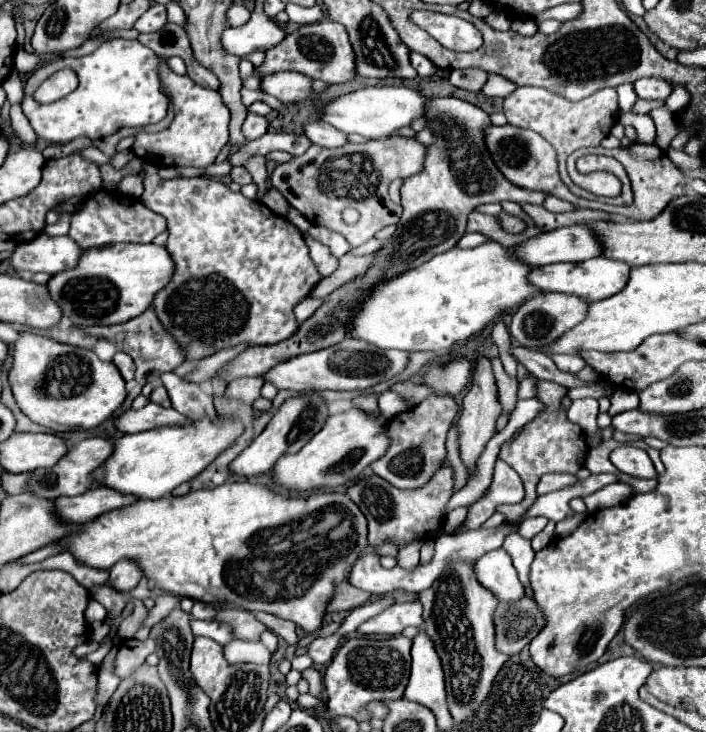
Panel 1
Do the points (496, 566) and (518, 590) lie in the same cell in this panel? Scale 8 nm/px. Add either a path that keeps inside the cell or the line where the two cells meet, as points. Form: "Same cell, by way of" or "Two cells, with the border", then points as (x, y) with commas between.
Same cell, by way of (507, 575)

